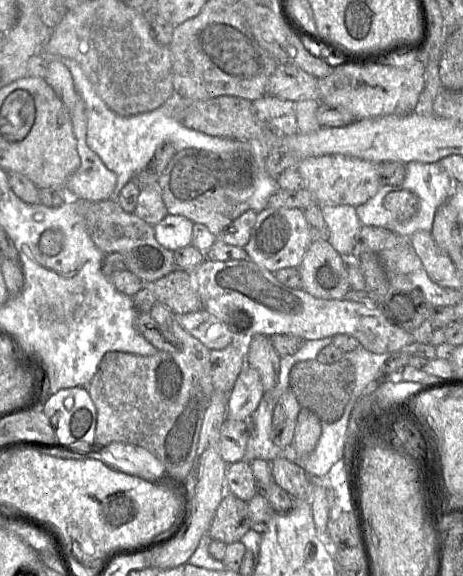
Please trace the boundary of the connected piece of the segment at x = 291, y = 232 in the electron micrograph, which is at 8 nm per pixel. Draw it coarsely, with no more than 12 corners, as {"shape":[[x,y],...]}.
{"shape":[[303,210],[257,213],[244,248],[275,273],[298,268],[312,242]]}

